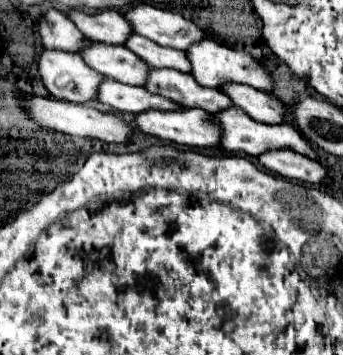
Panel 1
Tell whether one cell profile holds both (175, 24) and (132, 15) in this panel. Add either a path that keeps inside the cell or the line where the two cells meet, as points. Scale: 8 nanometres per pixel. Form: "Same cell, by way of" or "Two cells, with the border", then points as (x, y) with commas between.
Same cell, by way of (161, 20)

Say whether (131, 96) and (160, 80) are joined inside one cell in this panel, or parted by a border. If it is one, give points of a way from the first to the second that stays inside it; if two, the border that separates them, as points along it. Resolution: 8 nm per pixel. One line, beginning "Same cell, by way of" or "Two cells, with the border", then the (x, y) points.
Two cells, with the border (145, 87), (150, 93), (155, 93), (167, 97), (168, 99), (172, 99), (172, 101), (176, 101), (176, 103), (183, 105), (183, 108)

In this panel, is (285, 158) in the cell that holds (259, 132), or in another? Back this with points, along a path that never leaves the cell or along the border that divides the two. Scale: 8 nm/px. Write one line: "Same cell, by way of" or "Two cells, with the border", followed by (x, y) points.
Two cells, with the border (258, 158), (261, 154), (268, 151), (293, 149), (296, 153), (319, 161), (323, 165)

